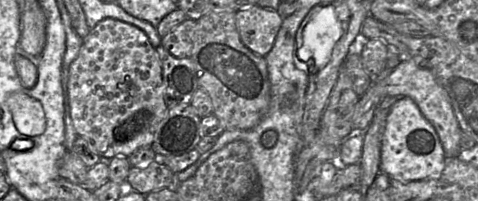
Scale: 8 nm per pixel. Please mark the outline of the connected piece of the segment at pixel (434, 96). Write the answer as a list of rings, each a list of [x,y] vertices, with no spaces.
[[[420,58],[402,60],[386,77],[373,79],[373,83],[379,86],[381,97],[408,96],[419,107],[423,116],[435,128],[446,157],[457,157],[460,150],[461,128],[456,119],[452,104],[447,92],[436,81],[429,68],[423,65]]]

